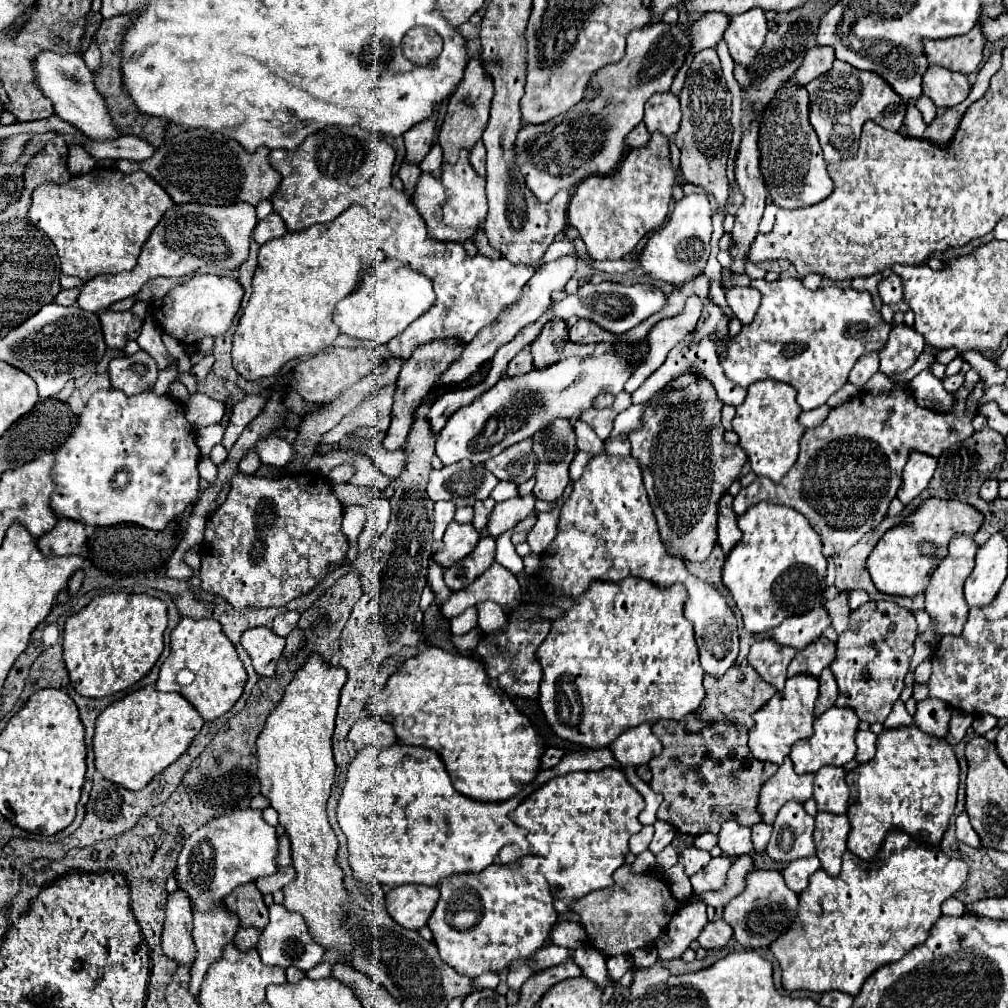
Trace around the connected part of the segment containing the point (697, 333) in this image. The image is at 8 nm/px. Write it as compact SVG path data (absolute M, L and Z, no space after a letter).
M707 297L703 301L701 317L693 329L693 343L713 337L723 339L727 335L727 323L729 323L729 315L721 309L721 305L713 301L713 297Z

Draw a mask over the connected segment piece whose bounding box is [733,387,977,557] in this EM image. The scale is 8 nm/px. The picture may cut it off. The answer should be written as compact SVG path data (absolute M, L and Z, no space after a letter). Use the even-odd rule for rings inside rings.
M963 387L957 389L957 407L951 413L935 413L919 407L911 391L883 395L861 391L851 401L831 409L819 427L803 433L799 457L779 483L757 477L749 487L743 487L737 493L733 509L741 515L759 501L793 507L811 517L811 523L823 541L825 557L847 551L887 515L887 507L897 495L909 451L919 449L931 457L939 457L953 443L973 435L971 421L977 415L977 407L965 411L967 395L969 391Z

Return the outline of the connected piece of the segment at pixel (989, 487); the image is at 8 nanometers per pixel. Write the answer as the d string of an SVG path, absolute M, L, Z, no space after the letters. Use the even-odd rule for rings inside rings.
M987 479L983 485L981 485L981 489L979 489L979 495L981 495L981 499L983 501L995 501L997 499L997 481L995 479Z

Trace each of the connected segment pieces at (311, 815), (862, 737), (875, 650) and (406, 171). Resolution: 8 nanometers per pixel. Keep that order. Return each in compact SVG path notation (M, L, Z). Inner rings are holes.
M311 653L309 661L297 669L281 703L275 707L273 715L267 717L265 729L257 737L257 781L261 785L261 795L265 795L271 801L271 807L279 813L279 825L291 839L293 867L297 871L297 877L283 889L283 905L289 911L303 915L315 941L325 949L335 947L341 961L347 961L345 955L349 953L349 933L343 929L349 895L343 887L343 873L335 863L337 837L327 821L325 803L337 771L331 737L339 693L345 681L345 669Z
M857 731L855 735L855 745L857 745L855 761L857 763L867 763L875 755L875 739L877 735L873 731Z
M869 601L851 613L845 633L837 639L837 657L831 671L839 685L837 707L851 707L861 721L883 723L893 703L899 699L903 679L915 653L913 641L917 621L911 611L891 601Z
M405 161L401 163L399 177L401 177L403 185L405 185L405 193L407 193L407 195L411 195L411 193L413 193L413 187L415 187L415 183L417 183L419 175L421 175L419 163L417 163L417 165L405 165Z

